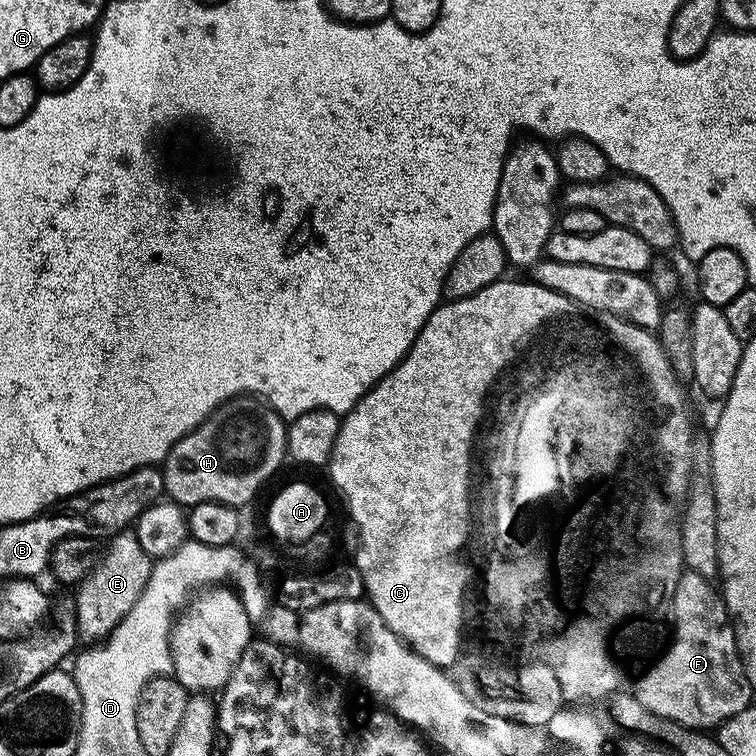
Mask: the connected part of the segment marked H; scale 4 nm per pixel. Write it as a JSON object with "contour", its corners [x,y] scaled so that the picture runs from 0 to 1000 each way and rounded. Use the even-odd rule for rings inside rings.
{"contour":[[[313,526],[287,540],[255,571],[242,577],[214,615],[221,660],[253,675],[267,665],[291,665],[323,675],[323,671],[358,638],[365,623],[382,607],[382,562],[374,550],[339,526]]]}

